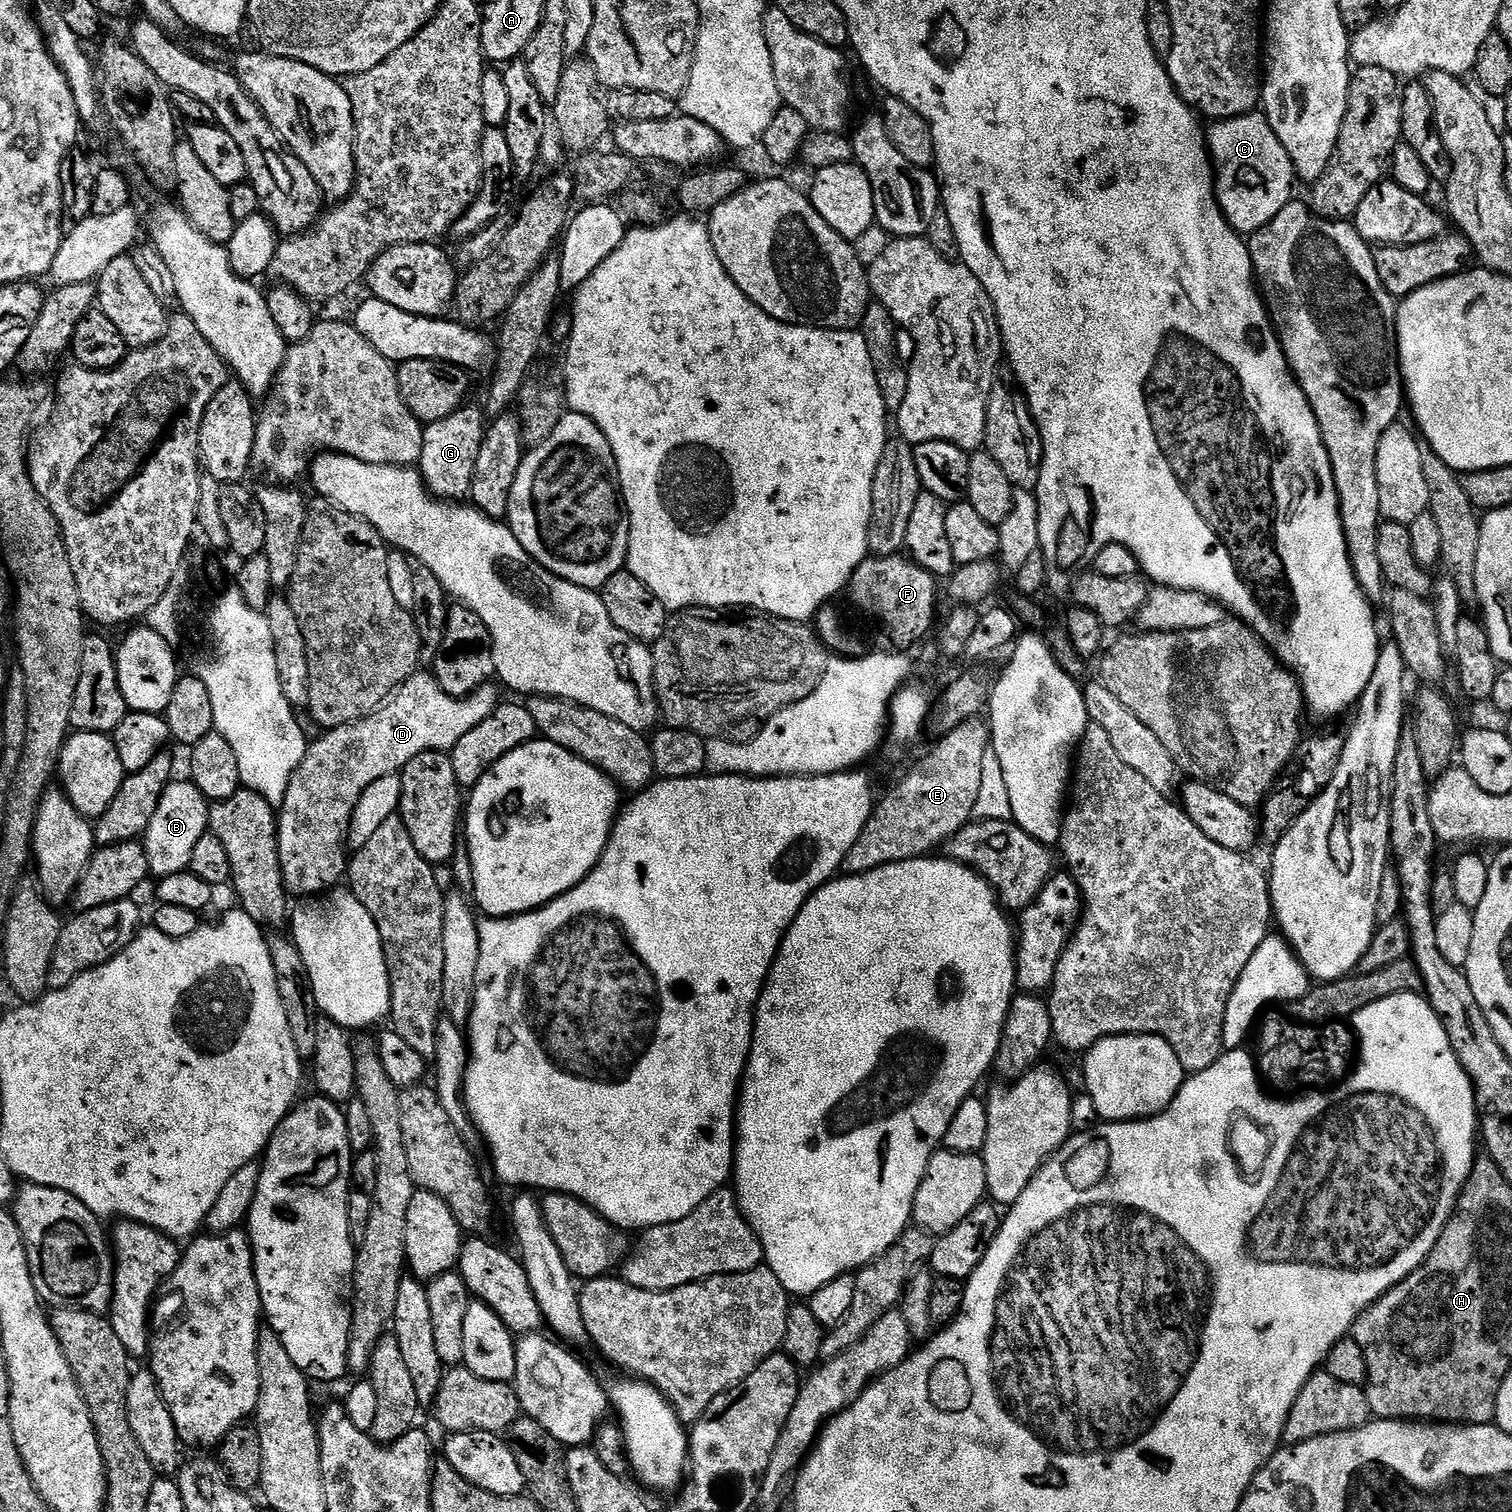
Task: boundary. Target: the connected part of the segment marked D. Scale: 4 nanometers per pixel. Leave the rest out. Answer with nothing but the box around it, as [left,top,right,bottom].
[276,671,502,898]

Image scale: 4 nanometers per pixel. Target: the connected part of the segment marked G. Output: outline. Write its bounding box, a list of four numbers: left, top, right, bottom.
[418,406,486,502]

